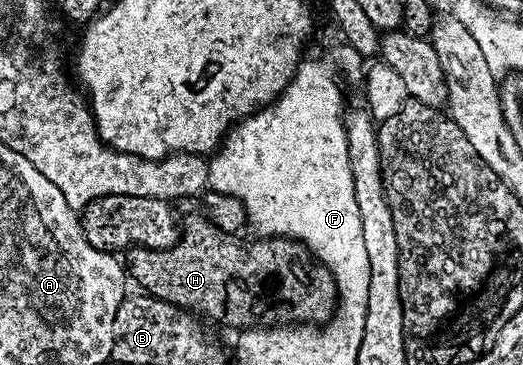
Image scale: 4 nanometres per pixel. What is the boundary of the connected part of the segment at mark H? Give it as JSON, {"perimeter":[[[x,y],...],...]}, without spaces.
{"perimeter":[[[197,212],[197,214],[183,215],[182,229],[180,231],[180,239],[170,248],[165,250],[151,250],[145,246],[130,246],[126,251],[126,274],[129,279],[132,278],[137,282],[139,289],[145,294],[152,295],[153,298],[161,298],[164,302],[169,302],[180,309],[189,312],[195,312],[197,315],[203,316],[205,319],[213,318],[216,322],[221,322],[224,326],[240,326],[239,328],[252,328],[257,324],[263,323],[264,326],[274,326],[277,324],[323,324],[336,313],[336,303],[338,295],[336,292],[336,281],[330,271],[325,266],[317,263],[312,257],[307,246],[303,246],[301,242],[294,238],[286,238],[283,236],[260,236],[255,240],[257,242],[239,242],[241,239],[235,234],[227,234],[222,232],[222,228],[218,228],[207,214]]]}

